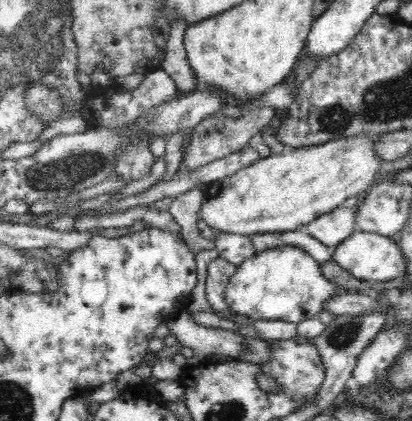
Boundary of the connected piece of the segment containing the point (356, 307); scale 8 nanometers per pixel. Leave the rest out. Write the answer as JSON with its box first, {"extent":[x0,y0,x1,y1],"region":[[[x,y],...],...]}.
{"extent":[323,290,379,315],"region":[[[336,290],[329,301],[323,303],[323,309],[339,315],[363,315],[377,311],[379,304],[375,302],[372,294],[359,291]]]}

